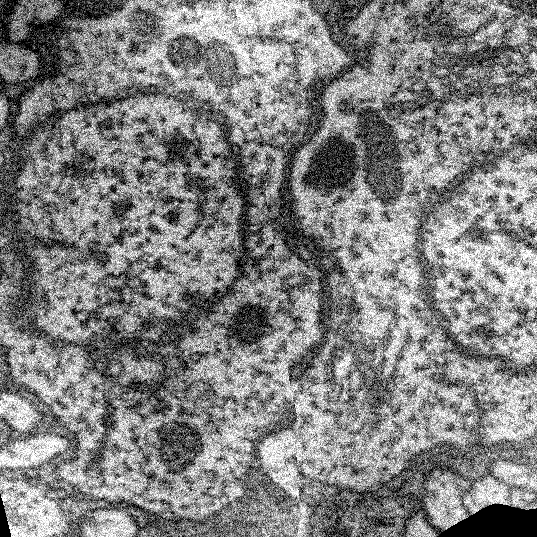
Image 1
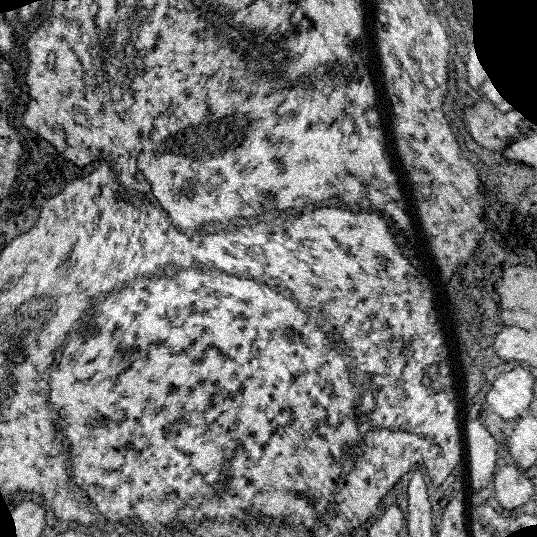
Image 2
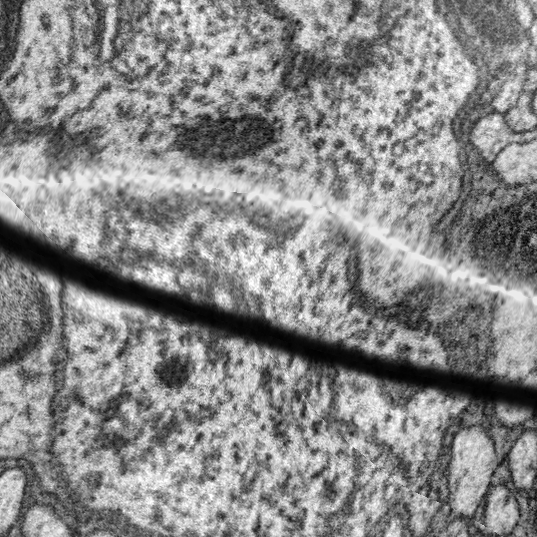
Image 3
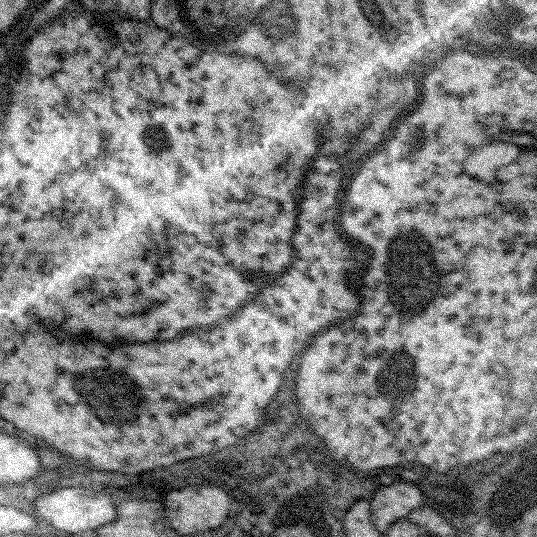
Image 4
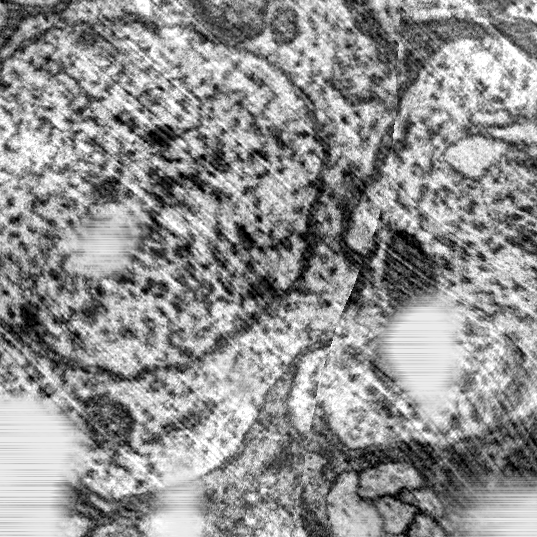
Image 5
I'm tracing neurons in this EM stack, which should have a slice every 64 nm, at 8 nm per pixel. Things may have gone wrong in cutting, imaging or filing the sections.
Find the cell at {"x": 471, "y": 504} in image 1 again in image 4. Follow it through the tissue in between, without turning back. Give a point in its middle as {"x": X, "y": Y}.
{"x": 403, "y": 535}

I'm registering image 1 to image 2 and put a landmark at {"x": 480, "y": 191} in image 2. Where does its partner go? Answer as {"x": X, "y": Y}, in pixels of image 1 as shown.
{"x": 373, "y": 469}

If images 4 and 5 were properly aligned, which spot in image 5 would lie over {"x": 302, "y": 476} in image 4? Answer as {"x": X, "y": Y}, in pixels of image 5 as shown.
{"x": 280, "y": 496}

